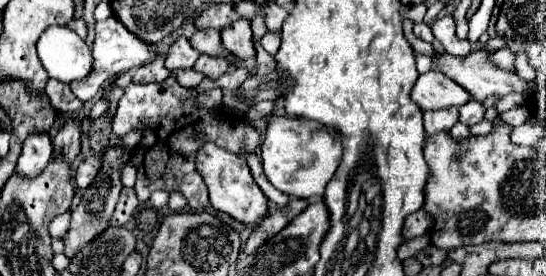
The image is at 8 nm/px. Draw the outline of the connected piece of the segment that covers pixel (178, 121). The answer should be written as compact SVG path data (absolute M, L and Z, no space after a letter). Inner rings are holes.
M121 74L117 78L125 94L119 100L119 110L113 116L113 132L123 136L123 132L141 132L139 146L131 152L131 164L137 168L135 192L141 204L149 200L155 190L181 192L187 198L187 206L195 212L203 212L209 204L209 192L195 168L195 158L199 148L205 142L215 142L221 148L245 156L255 154L255 148L261 144L261 134L253 124L247 124L243 118L233 116L229 122L227 116L215 114L215 110L197 106L199 92L195 88L185 88L177 82L175 76L159 84L137 84L131 80L131 74ZM171 156L171 168L169 168Z

